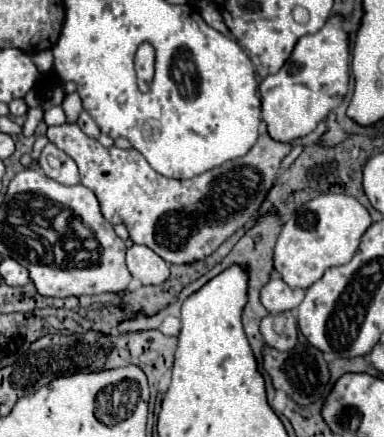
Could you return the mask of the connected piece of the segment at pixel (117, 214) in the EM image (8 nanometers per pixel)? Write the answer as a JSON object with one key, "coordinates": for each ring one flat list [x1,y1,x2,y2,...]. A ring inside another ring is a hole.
{"coordinates":[[75,123,49,127,47,137,51,143,55,143,61,151,65,151,77,163,79,173,81,173,81,183,95,193,95,197,99,199,101,213,109,223,125,225,133,243,147,245,149,249,159,253,159,257,163,257,167,263,185,265,185,263,195,263,195,261,209,257,225,239,229,239,233,233,243,229,249,223,249,219,253,219,257,215,261,203,265,201,265,189,269,193,269,189,273,187,281,159,285,155,289,155,293,143,313,145,313,141,317,141,323,135,323,129,325,129,325,123,319,123,319,127,313,133,299,137,299,139,293,139,291,143,275,141,267,131,263,131,259,135,259,141,255,143,255,147,247,155,237,157,233,161,227,161,221,167,209,169,209,171,205,171,193,179,163,177,161,173,157,173,147,163,147,159,139,151,135,151,135,149,125,151,119,147,107,149,97,139,87,137]]}

